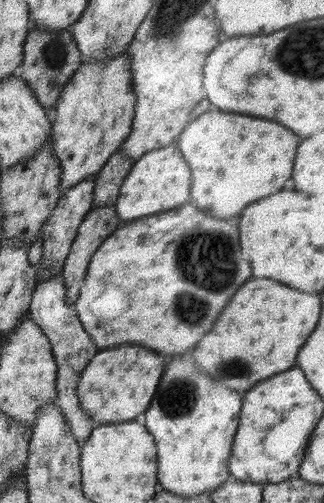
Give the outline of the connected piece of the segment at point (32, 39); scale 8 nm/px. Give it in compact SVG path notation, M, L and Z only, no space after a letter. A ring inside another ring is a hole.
M33 26L27 38L24 63L19 70L20 78L24 78L32 86L40 104L51 115L55 111L60 94L64 91L64 86L72 80L72 76L84 62L78 42L74 39L70 29L48 30L44 26Z

